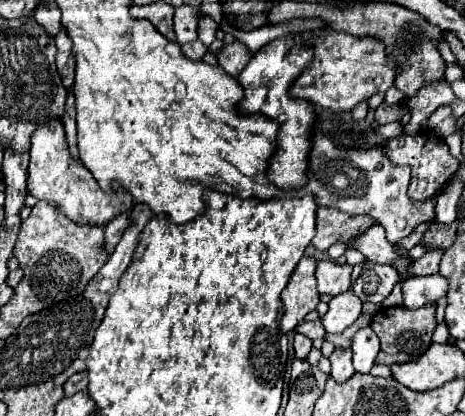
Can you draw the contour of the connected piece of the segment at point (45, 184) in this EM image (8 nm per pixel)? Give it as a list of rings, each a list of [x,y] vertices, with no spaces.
[[[49,120],[45,126],[37,128],[31,136],[31,162],[29,162],[29,178],[27,190],[37,200],[53,200],[59,204],[59,210],[77,224],[101,224],[105,226],[117,214],[129,210],[133,206],[133,198],[123,188],[117,188],[113,194],[101,192],[97,180],[93,180],[91,172],[71,156],[65,130],[61,120]]]

